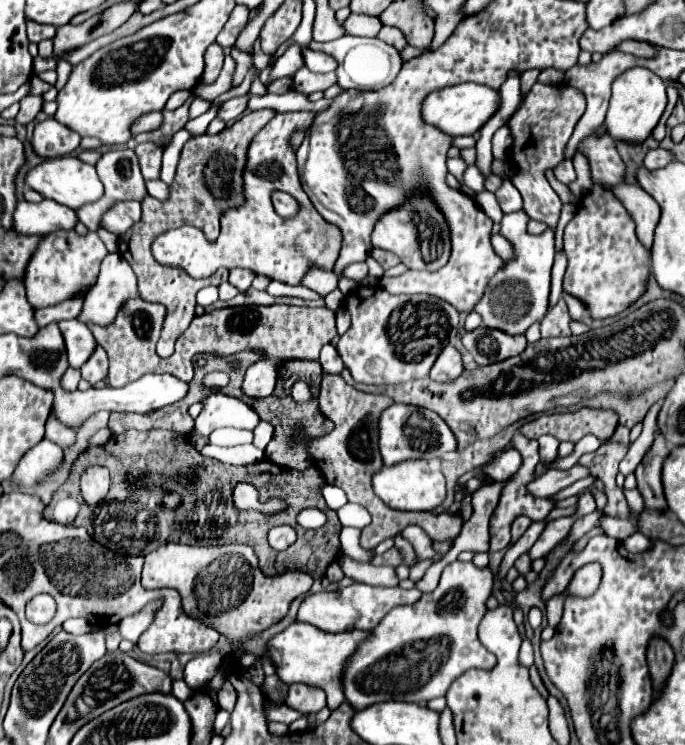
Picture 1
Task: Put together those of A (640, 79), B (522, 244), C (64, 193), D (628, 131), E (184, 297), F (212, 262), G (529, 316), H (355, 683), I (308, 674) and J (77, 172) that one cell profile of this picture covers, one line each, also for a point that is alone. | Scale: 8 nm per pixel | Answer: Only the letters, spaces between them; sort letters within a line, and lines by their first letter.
A D
B G
C J
E
F
H
I

